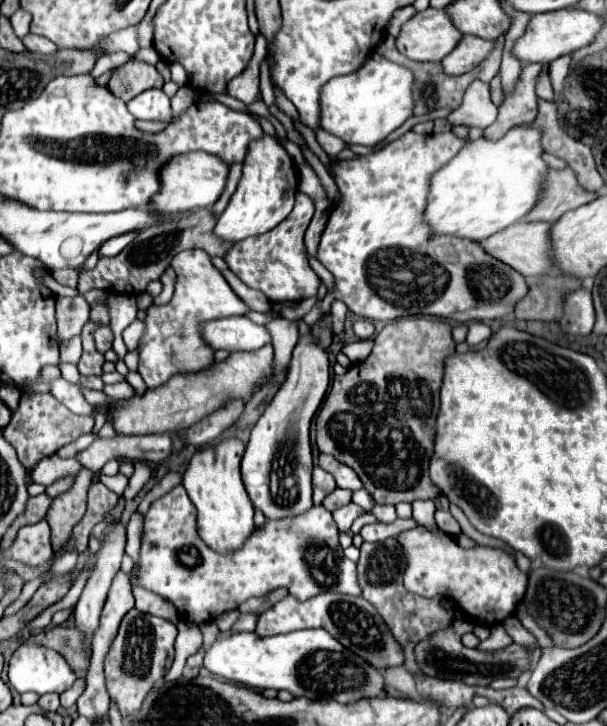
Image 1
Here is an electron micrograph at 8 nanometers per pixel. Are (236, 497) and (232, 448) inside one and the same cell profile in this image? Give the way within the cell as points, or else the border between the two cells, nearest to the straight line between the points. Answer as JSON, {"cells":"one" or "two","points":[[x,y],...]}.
{"cells":"one","points":[[234,492]]}

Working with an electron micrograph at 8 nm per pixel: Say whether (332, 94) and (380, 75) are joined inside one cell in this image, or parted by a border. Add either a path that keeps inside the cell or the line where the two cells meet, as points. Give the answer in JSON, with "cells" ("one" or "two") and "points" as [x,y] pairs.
{"cells":"one","points":[[355,104]]}

